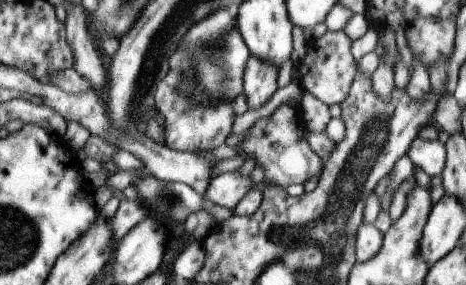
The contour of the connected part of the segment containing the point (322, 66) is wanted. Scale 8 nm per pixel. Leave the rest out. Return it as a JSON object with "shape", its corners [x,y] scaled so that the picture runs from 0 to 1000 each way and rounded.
{"shape":[[[700,105],[685,133],[661,144],[650,211],[639,218],[639,232],[631,246],[631,270],[639,277],[642,302],[702,372],[730,365],[745,337],[766,256],[764,218],[751,179],[753,151],[755,140],[734,105]]]}

